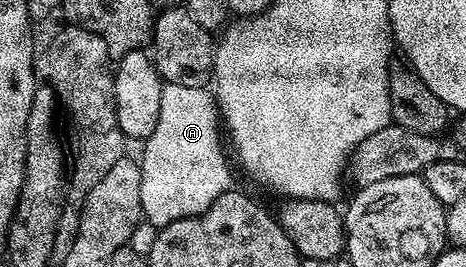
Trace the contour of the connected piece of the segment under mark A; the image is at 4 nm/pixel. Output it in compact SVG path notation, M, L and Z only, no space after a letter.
M166 83L160 93L160 121L156 121L156 133L152 133L152 137L145 140L146 147L140 154L140 166L143 171L143 184L141 186L141 197L143 197L142 213L145 222L151 223L154 229L166 227L172 221L180 221L187 219L193 215L202 215L212 205L212 201L216 201L216 197L220 197L224 192L231 190L230 183L230 167L226 164L226 155L222 152L222 143L218 140L218 127L220 131L220 112L216 106L216 100L206 87L189 87L188 85L176 85L175 83Z

